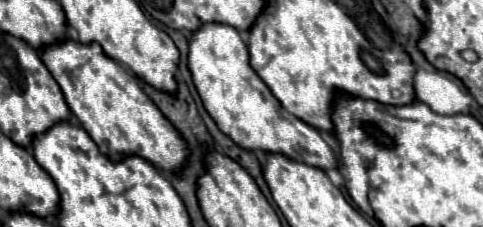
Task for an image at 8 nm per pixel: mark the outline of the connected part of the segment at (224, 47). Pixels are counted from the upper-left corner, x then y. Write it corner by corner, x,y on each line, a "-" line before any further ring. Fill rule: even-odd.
204,23
192,31
188,41
188,69
204,109
216,121
220,131
240,147
248,151
282,153
294,161
320,169
338,165
320,131
288,113
256,75
248,61
248,47
234,27
224,23

